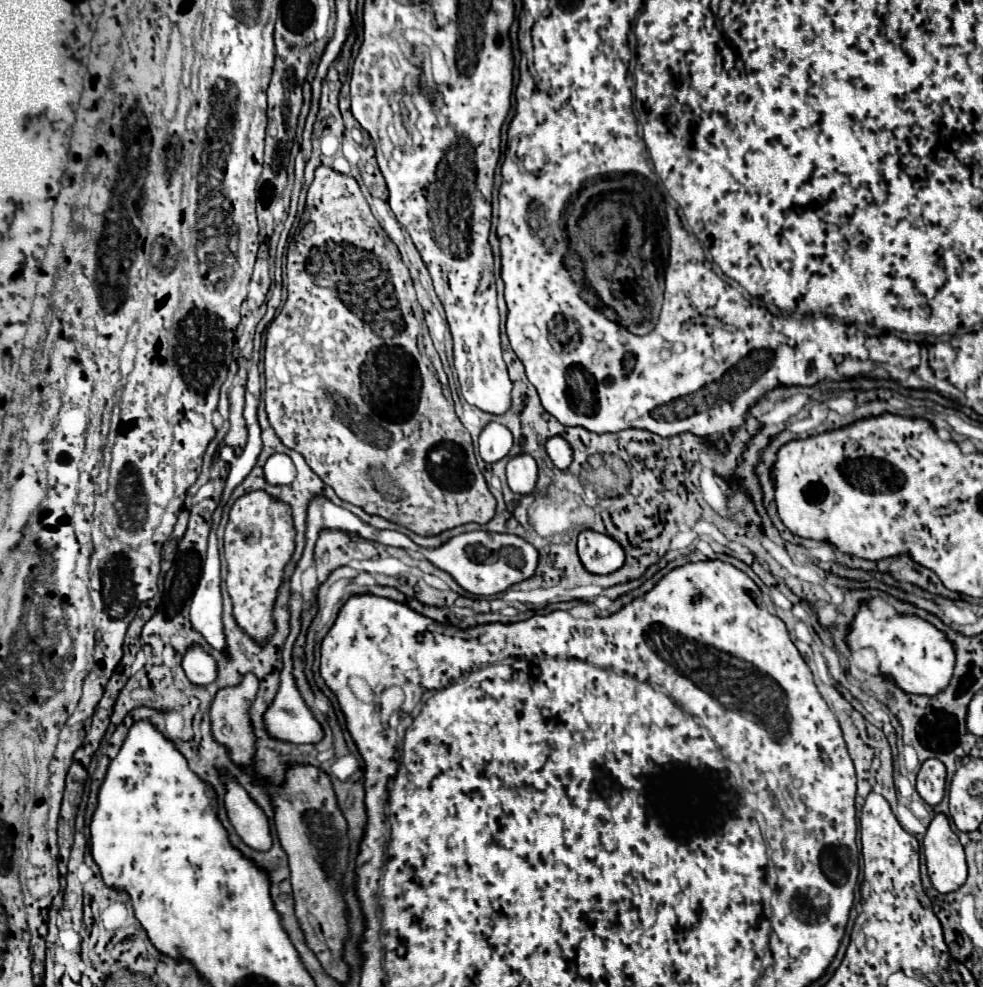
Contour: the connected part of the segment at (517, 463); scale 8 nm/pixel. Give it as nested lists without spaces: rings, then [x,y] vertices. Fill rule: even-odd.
[[[519,454],[515,458],[509,458],[507,482],[515,494],[531,494],[537,486],[537,478],[539,478],[539,468],[535,466],[535,470],[533,470],[531,456]]]

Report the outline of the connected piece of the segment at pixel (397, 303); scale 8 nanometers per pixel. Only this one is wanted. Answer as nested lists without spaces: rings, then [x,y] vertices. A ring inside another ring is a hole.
[[[319,166],[315,170],[315,180],[307,190],[305,212],[301,216],[297,236],[293,240],[293,246],[289,246],[289,252],[287,252],[287,276],[289,276],[287,302],[283,310],[279,312],[279,316],[271,322],[265,336],[267,338],[265,342],[265,378],[267,378],[265,410],[267,410],[269,424],[279,436],[279,440],[287,448],[297,450],[305,458],[309,468],[327,486],[331,486],[343,502],[351,502],[363,508],[367,514],[377,514],[419,536],[437,536],[445,530],[451,530],[469,522],[487,524],[489,520],[493,520],[497,502],[495,502],[495,496],[489,492],[483,474],[477,468],[471,434],[457,418],[451,396],[447,394],[445,398],[445,386],[439,372],[433,368],[433,364],[427,364],[427,360],[423,360],[425,348],[419,348],[419,336],[423,336],[425,332],[425,316],[423,316],[423,308],[417,302],[409,270],[401,262],[401,254],[397,246],[391,242],[391,238],[385,234],[385,230],[379,226],[379,222],[371,214],[371,208],[359,188],[359,182],[353,176],[339,174],[327,166]]]

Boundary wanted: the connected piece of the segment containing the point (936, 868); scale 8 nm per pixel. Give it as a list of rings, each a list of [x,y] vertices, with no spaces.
[[[937,814],[923,838],[923,846],[925,846],[925,860],[927,860],[927,870],[929,870],[929,878],[931,884],[935,886],[937,892],[953,892],[957,890],[965,880],[967,880],[967,862],[965,862],[965,852],[963,846],[957,838],[957,834],[951,830],[949,820],[945,814]]]

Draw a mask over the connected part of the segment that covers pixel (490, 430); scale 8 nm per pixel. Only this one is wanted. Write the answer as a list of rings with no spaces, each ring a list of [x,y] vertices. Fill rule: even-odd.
[[[487,424],[479,436],[479,454],[487,464],[503,460],[513,448],[513,436],[501,424]]]

